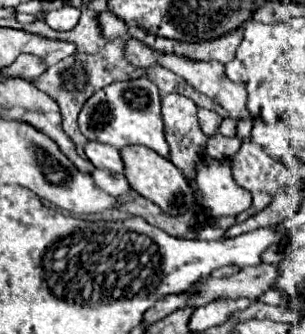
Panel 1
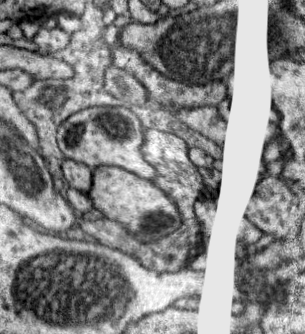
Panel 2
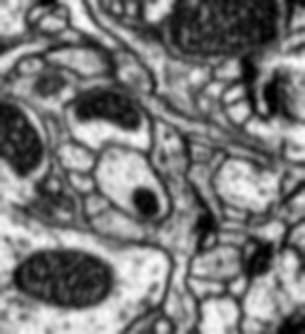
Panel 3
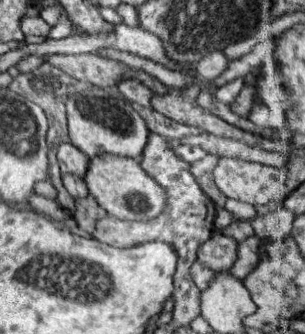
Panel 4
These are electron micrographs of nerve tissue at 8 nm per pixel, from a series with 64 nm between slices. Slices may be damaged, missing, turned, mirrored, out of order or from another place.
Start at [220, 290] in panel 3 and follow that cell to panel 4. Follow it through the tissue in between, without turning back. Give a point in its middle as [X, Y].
[202, 276]

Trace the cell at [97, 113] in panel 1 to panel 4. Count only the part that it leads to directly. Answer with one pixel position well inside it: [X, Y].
[102, 119]

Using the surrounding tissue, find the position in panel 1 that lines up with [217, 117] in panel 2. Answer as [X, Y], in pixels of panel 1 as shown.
[226, 76]

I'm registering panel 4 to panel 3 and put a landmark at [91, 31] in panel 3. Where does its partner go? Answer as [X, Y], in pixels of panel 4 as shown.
[79, 34]

